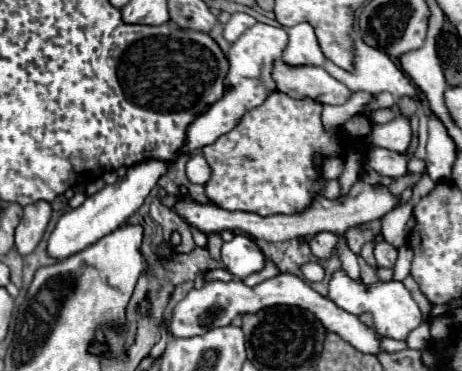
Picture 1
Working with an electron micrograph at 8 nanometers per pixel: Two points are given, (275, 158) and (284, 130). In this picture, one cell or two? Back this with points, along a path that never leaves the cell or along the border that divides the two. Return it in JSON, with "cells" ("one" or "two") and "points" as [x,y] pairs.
{"cells":"one","points":[[277,144]]}

